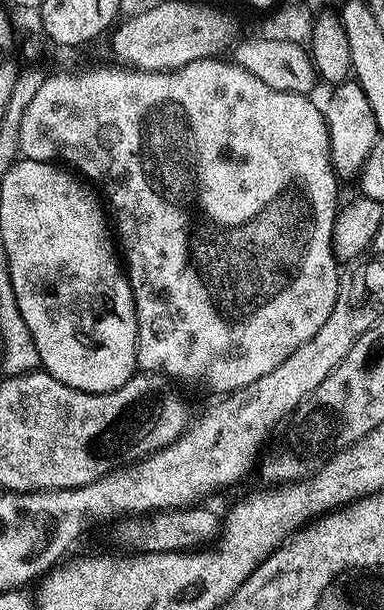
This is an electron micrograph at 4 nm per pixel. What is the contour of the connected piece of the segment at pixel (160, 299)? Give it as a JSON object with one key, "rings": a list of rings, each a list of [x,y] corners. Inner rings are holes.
{"rings":[[[225,58],[195,60],[168,71],[121,67],[85,68],[82,72],[46,75],[43,86],[39,86],[35,98],[27,102],[27,110],[23,110],[17,134],[18,153],[27,160],[60,162],[76,170],[86,181],[96,185],[108,207],[117,211],[115,232],[127,265],[137,311],[138,369],[170,381],[182,380],[185,384],[194,384],[209,392],[221,392],[217,394],[238,392],[251,382],[259,382],[263,374],[271,374],[271,370],[275,370],[279,362],[287,362],[287,358],[291,358],[291,354],[295,354],[303,342],[315,338],[319,326],[327,322],[327,314],[331,314],[337,301],[339,263],[332,250],[332,226],[339,209],[339,177],[333,171],[329,157],[329,131],[325,125],[324,111],[318,105],[316,108],[308,95],[271,90],[271,86],[259,82],[255,74],[243,70],[236,62],[229,61],[228,64]]]}

